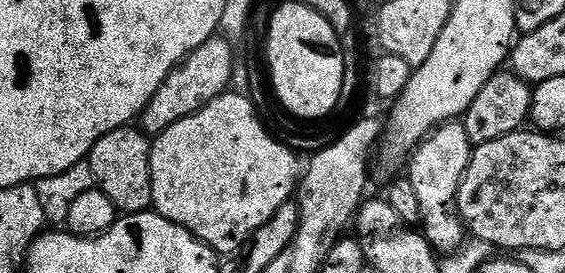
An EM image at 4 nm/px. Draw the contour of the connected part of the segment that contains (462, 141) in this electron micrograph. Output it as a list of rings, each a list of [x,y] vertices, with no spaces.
[[[460,122],[443,124],[435,128],[409,157],[410,172],[408,179],[416,189],[416,198],[420,198],[422,210],[421,227],[424,235],[439,253],[449,254],[463,247],[462,232],[464,221],[458,215],[458,187],[462,175],[470,165],[472,145],[466,128]]]

